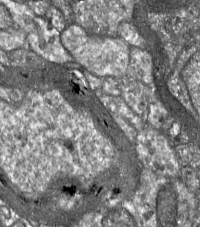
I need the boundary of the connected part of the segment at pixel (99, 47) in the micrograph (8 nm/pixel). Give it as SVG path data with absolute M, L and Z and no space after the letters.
M72 22L60 39L74 61L90 73L100 78L126 78L131 47L119 36L93 35Z

